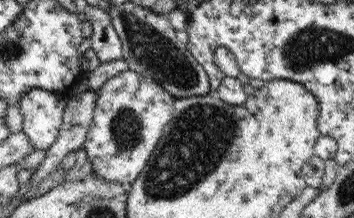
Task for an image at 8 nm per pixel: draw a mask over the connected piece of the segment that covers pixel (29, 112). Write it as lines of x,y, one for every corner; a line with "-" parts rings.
34,89
18,103
23,117
22,130
34,149
47,150
58,137
70,95

